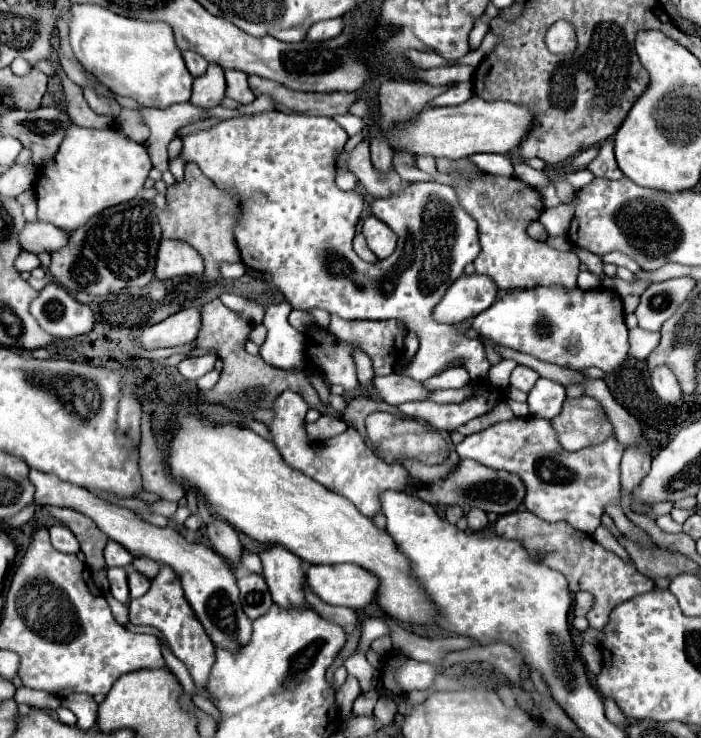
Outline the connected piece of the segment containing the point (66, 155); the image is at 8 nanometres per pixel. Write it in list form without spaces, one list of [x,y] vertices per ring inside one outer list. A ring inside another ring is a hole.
[[[72,125],[54,159],[38,171],[38,219],[54,223],[64,231],[74,231],[96,213],[134,199],[150,169],[152,161],[146,147],[128,139],[120,129],[84,129]]]

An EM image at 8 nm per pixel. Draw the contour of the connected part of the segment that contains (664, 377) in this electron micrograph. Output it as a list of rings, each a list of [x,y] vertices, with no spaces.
[[[664,365],[652,371],[652,389],[666,405],[672,405],[680,399],[680,383],[676,381],[676,375],[670,369],[664,369]]]

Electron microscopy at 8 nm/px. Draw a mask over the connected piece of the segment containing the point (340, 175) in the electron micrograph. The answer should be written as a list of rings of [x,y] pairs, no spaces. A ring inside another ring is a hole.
[[[336,169],[336,185],[342,191],[358,191],[360,189],[356,177],[350,171],[342,171],[342,169]]]

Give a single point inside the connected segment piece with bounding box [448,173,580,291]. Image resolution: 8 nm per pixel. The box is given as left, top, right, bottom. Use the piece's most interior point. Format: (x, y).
(503, 207)

